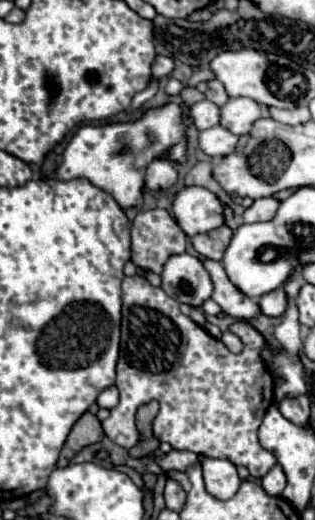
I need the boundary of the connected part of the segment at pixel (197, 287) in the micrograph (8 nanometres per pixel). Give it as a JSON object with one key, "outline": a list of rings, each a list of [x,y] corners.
{"outline":[[[172,256],[162,270],[162,290],[192,308],[200,308],[212,298],[214,284],[198,256]]]}

